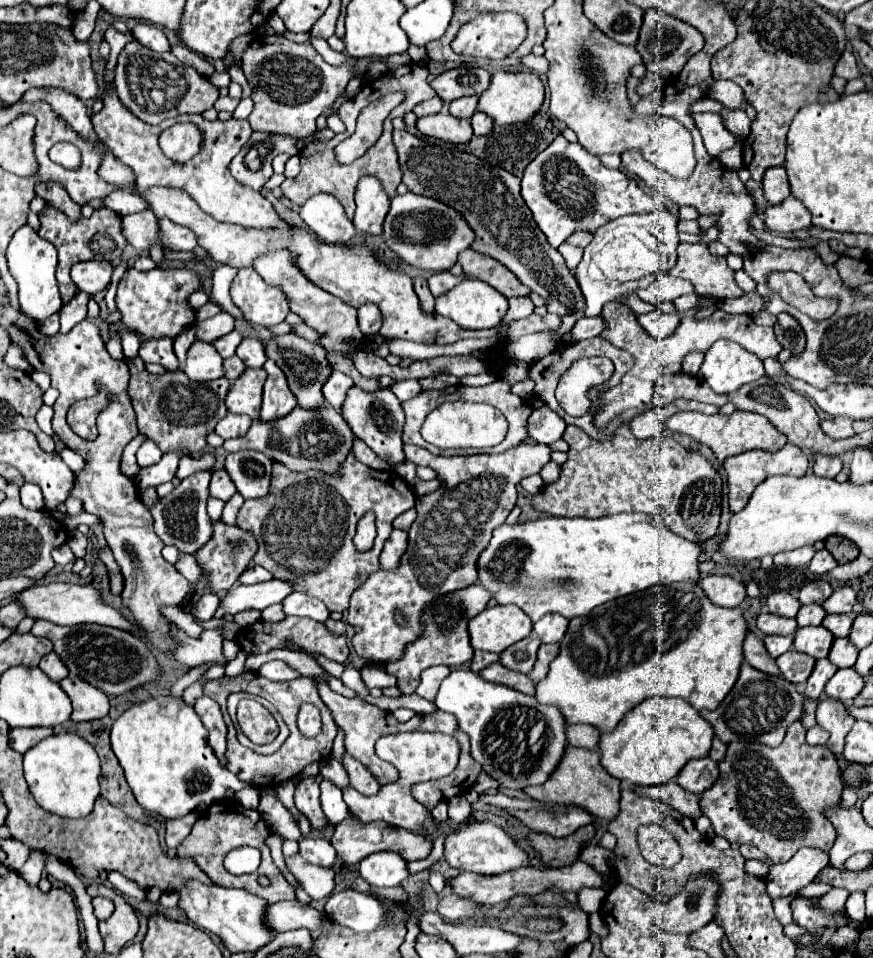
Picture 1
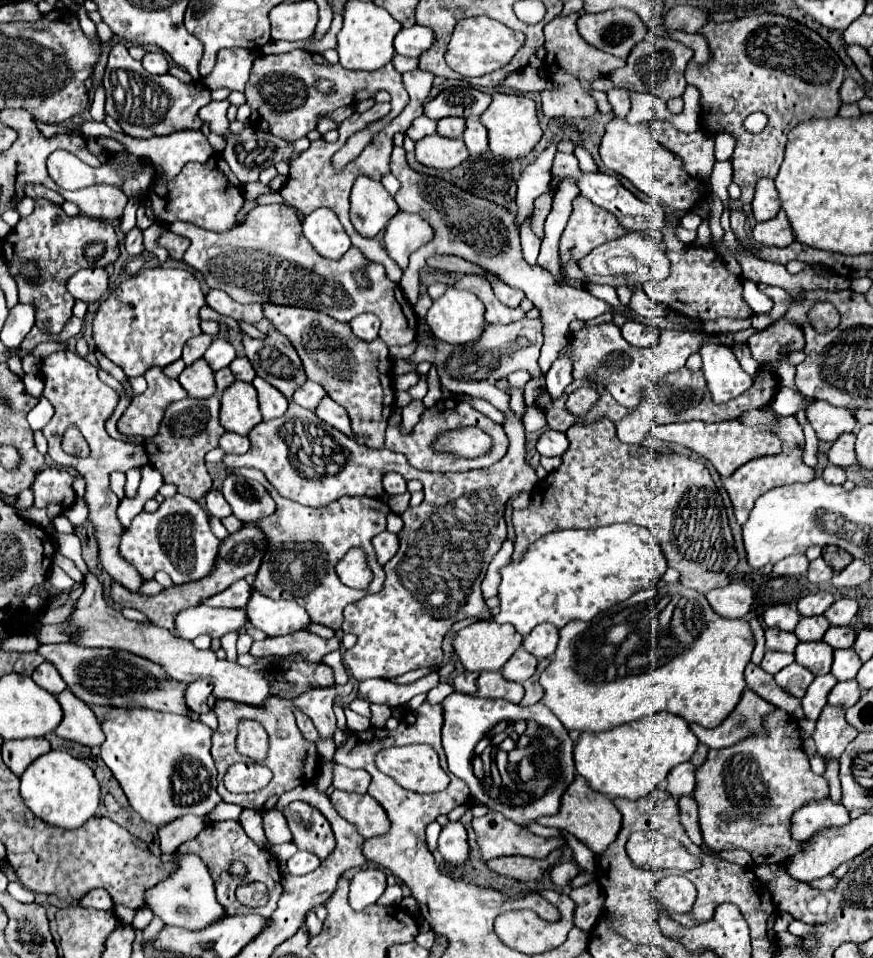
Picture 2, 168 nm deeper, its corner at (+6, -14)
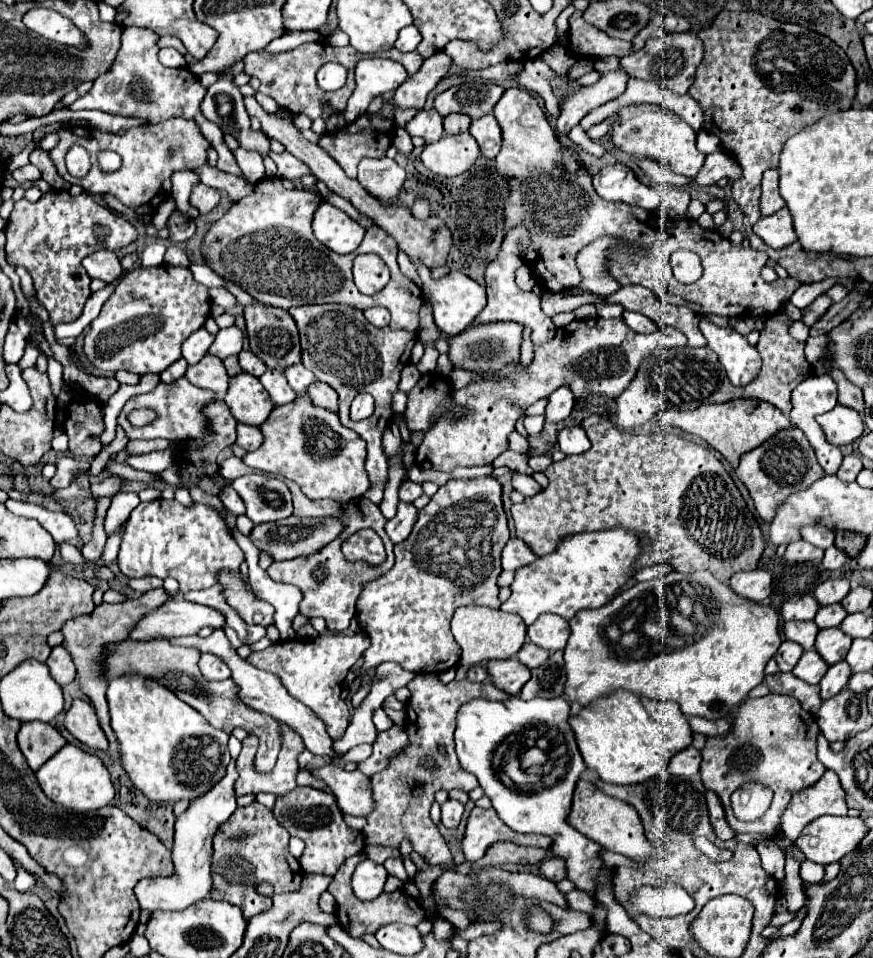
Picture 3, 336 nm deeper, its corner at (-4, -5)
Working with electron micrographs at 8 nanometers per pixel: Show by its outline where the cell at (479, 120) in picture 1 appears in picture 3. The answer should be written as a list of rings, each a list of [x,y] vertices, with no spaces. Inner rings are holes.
[[[488,114],[484,118],[478,118],[470,124],[470,134],[476,138],[482,154],[486,158],[496,158],[498,150],[500,150],[500,126],[498,126],[498,120]]]

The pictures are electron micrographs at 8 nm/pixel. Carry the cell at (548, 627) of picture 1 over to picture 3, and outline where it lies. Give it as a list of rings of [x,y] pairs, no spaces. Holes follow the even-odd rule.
[[[542,614],[532,626],[528,626],[528,638],[550,652],[564,650],[570,636],[570,624],[562,616]]]

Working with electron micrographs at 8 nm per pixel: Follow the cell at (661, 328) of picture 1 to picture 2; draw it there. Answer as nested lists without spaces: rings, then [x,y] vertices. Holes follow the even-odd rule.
[[[626,321],[622,325],[622,335],[634,347],[652,347],[658,343],[660,331],[652,325],[640,323],[640,321]]]

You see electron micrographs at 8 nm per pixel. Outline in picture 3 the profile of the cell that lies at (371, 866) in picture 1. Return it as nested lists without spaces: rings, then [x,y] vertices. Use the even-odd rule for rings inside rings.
[[[364,860],[356,866],[352,876],[352,888],[354,894],[360,900],[376,900],[384,892],[388,872],[382,864],[376,864],[372,860]]]

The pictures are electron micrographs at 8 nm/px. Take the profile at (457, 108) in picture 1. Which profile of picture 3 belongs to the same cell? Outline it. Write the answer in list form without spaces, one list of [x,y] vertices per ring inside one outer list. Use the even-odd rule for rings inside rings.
[[[448,114],[444,118],[444,130],[446,134],[460,134],[470,128],[470,118],[466,114]]]

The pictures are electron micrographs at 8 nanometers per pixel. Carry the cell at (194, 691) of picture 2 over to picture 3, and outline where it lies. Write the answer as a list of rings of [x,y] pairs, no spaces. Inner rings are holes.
[[[202,654],[200,662],[198,662],[200,670],[202,670],[202,676],[210,682],[216,682],[216,680],[226,680],[230,678],[230,670],[224,662],[220,662],[220,658],[216,658],[214,654]]]

